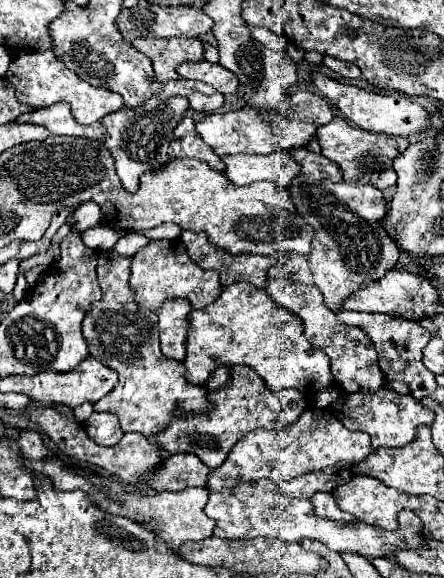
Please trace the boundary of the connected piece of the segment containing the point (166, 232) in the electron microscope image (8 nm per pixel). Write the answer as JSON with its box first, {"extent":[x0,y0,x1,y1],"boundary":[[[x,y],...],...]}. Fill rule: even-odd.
{"extent":[145,222,181,240],"boundary":[[[173,222],[155,226],[155,228],[151,228],[151,230],[145,230],[145,236],[147,236],[149,240],[159,240],[159,238],[163,238],[163,240],[173,240],[173,238],[179,238],[179,234],[181,234],[181,228],[179,228],[177,224],[173,224]]]}

